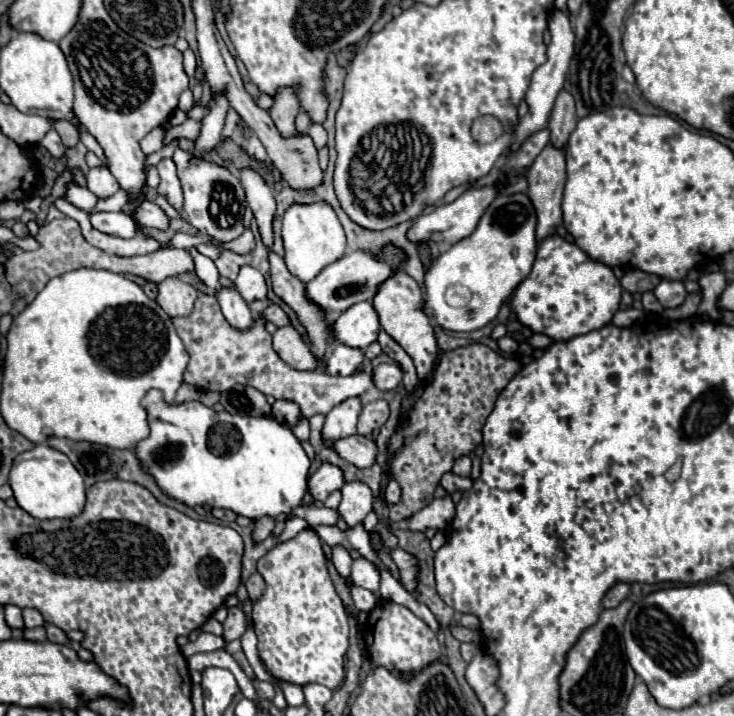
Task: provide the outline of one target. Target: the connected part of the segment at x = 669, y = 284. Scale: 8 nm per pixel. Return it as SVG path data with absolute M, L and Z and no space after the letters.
M662 280L662 282L654 288L654 294L656 294L658 302L660 302L664 308L676 308L676 306L684 304L686 288L684 288L684 284L678 282L678 280Z

